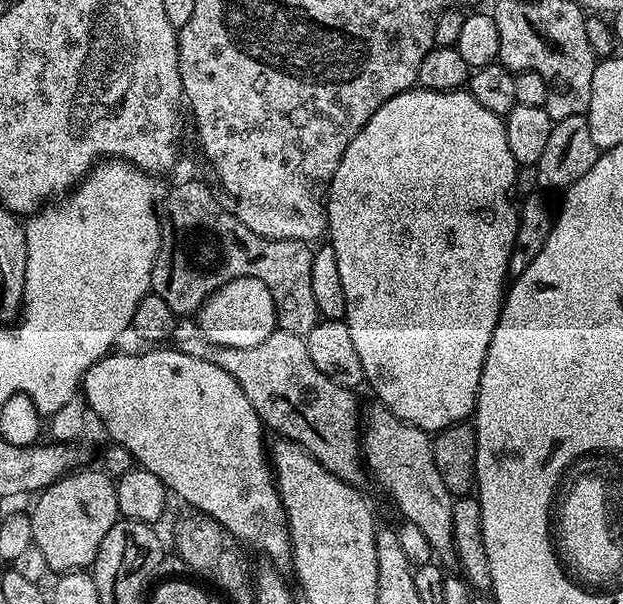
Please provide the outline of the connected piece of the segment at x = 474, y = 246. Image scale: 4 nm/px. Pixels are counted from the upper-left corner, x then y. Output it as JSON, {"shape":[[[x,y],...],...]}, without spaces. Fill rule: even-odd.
{"shape":[[[418,86],[410,88],[408,92],[402,92],[393,98],[389,98],[389,102],[385,102],[385,106],[381,106],[381,110],[377,110],[377,114],[373,114],[373,118],[369,118],[369,122],[365,122],[365,126],[353,138],[353,142],[349,142],[349,150],[345,150],[345,154],[341,158],[341,162],[337,166],[337,170],[331,179],[331,185],[327,187],[327,199],[325,201],[327,232],[329,233],[329,242],[337,254],[337,271],[341,274],[341,286],[343,287],[345,306],[347,307],[345,322],[349,326],[349,334],[353,338],[353,346],[357,349],[357,354],[361,358],[363,378],[366,387],[371,387],[372,390],[375,391],[374,399],[382,404],[384,408],[392,412],[397,418],[401,418],[405,422],[417,426],[420,430],[428,434],[439,433],[454,424],[462,424],[474,413],[475,400],[479,396],[481,370],[485,366],[485,354],[489,354],[489,342],[493,342],[493,330],[497,326],[499,315],[503,309],[505,285],[509,280],[507,263],[511,257],[513,242],[517,234],[517,226],[519,225],[519,213],[516,205],[514,203],[511,205],[511,196],[513,197],[513,193],[515,192],[515,173],[517,171],[517,165],[513,154],[509,154],[509,138],[505,138],[505,126],[503,122],[504,117],[493,114],[493,110],[485,110],[485,106],[481,106],[481,102],[477,102],[477,98],[473,98],[473,94],[470,90],[434,92],[428,88]]]}

